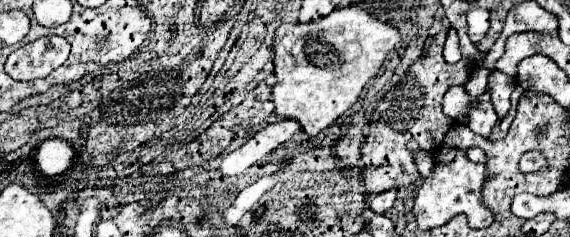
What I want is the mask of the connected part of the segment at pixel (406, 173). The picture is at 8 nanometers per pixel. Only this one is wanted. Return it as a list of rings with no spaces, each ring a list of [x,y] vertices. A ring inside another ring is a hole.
[[[441,30],[433,36],[427,52],[409,68],[409,72],[401,78],[397,86],[393,86],[375,106],[369,134],[365,136],[365,146],[361,148],[363,160],[363,184],[367,194],[381,194],[391,188],[403,188],[415,184],[421,174],[415,168],[413,154],[405,148],[409,140],[417,140],[423,152],[437,152],[443,146],[445,132],[451,128],[451,120],[441,110],[441,100],[451,86],[467,84],[473,66],[471,60],[461,58],[457,64],[447,64],[443,60],[443,42],[447,38],[447,30]]]

